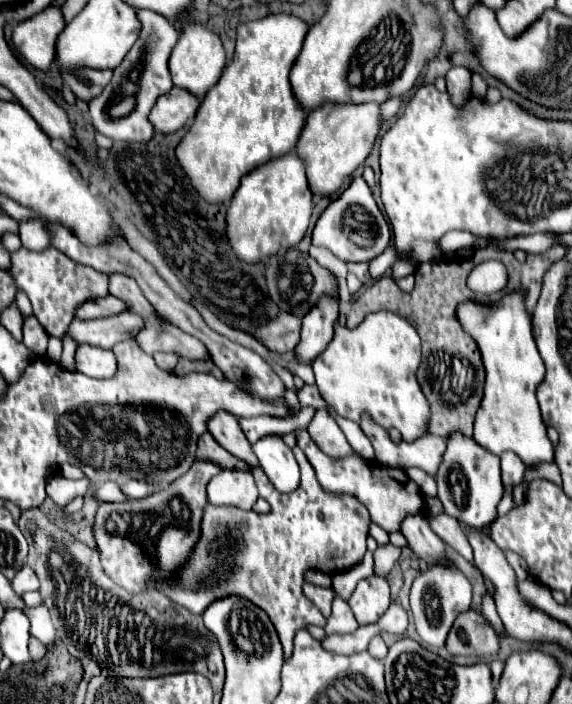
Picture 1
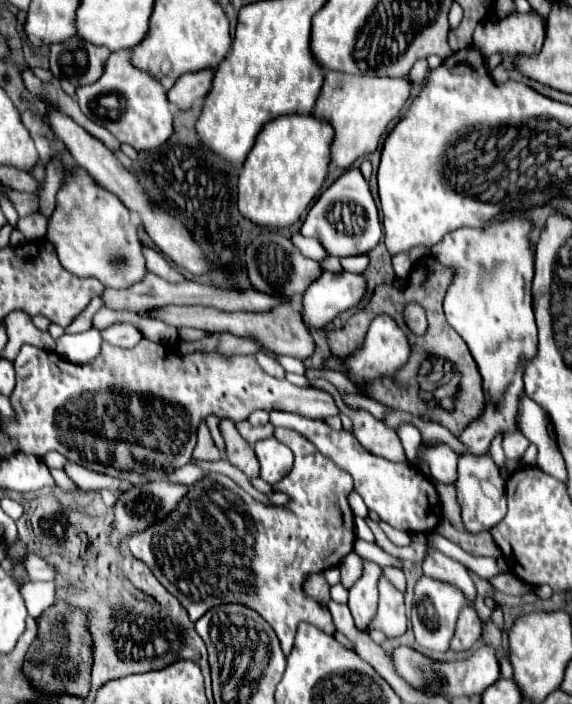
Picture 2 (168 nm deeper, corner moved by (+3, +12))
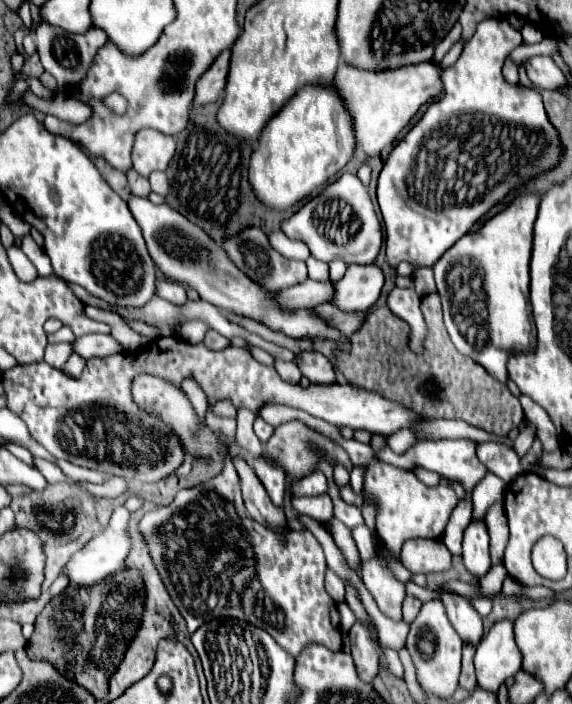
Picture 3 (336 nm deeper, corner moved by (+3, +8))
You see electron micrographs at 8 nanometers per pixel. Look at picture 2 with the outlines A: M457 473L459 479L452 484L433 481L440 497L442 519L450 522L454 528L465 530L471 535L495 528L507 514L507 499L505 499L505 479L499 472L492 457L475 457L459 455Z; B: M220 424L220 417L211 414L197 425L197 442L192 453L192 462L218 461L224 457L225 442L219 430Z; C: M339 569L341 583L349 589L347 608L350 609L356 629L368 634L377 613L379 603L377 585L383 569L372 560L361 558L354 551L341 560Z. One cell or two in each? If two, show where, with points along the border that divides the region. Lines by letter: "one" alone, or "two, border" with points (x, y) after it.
A: two, border (452, 486), (456, 489), (456, 496), (460, 507), (460, 519), (464, 529)
B: two, border (205, 419), (205, 424), (214, 444), (222, 452)
C: two, border (363, 559), (359, 577), (348, 588)

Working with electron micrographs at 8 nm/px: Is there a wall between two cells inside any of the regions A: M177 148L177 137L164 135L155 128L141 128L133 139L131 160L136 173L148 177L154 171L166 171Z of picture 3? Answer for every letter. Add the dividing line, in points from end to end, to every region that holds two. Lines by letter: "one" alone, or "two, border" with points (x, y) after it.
A: one

